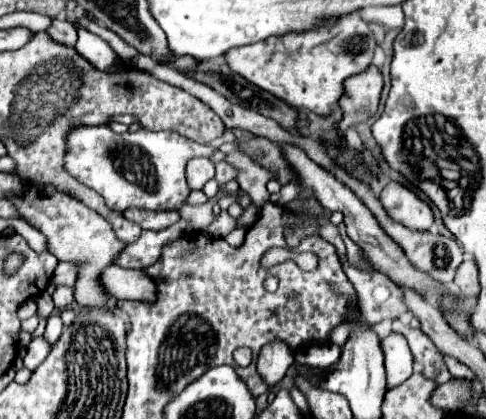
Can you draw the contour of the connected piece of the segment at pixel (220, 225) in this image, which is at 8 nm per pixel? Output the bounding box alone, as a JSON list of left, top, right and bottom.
[204,211,236,237]

